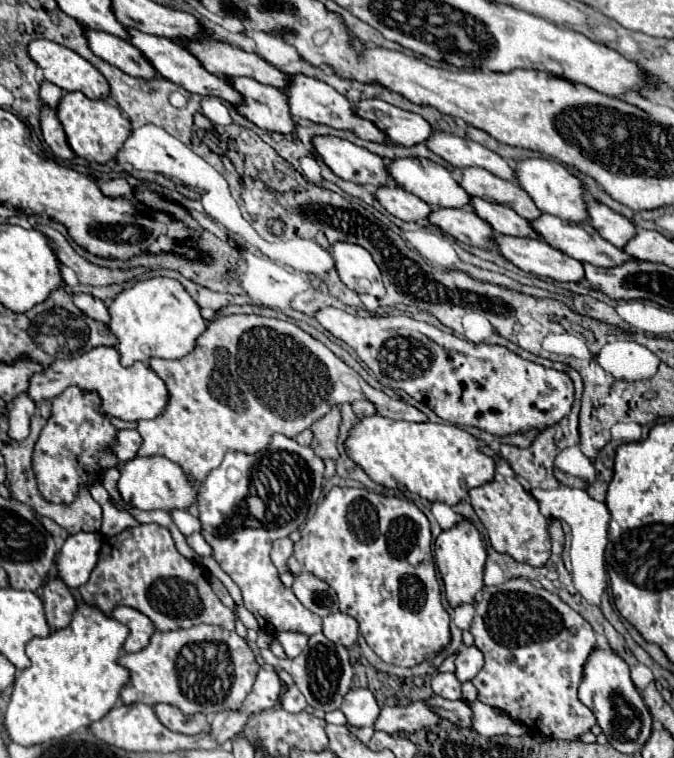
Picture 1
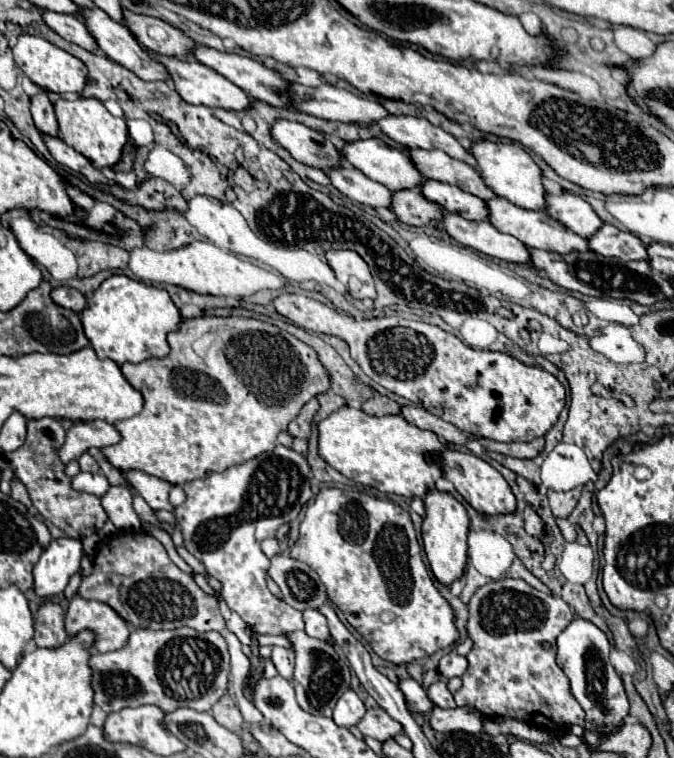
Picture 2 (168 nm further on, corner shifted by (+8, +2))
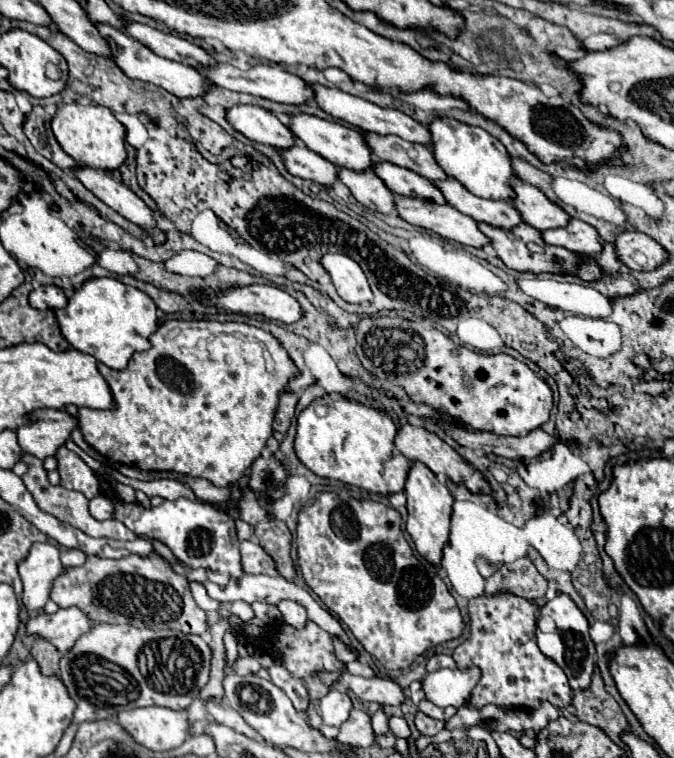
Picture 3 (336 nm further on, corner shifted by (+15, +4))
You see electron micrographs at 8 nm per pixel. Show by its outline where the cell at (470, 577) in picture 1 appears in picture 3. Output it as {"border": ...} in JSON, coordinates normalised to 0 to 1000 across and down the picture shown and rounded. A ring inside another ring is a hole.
{"border":[[[617,607],[608,609],[599,652],[602,652],[602,670],[605,670],[602,699],[611,707],[617,726],[635,741],[653,744],[653,739],[656,739],[656,723],[665,715],[665,704],[668,704],[668,678],[671,678],[671,662],[674,662],[674,657],[668,654],[662,639],[653,636],[650,628],[632,612],[623,612]]]}

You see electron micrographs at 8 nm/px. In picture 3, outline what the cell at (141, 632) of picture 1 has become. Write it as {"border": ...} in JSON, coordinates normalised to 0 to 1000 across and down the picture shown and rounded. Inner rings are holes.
{"border":[[[116,802],[86,805],[83,810],[56,810],[36,821],[39,836],[47,842],[62,842],[83,852],[86,860],[101,860],[107,850],[134,831],[134,815]]]}

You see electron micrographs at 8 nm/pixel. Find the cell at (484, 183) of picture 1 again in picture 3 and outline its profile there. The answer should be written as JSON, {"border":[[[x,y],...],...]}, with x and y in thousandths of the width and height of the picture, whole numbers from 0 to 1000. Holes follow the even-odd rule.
{"border":[[[543,174],[540,187],[546,190],[552,206],[561,211],[573,211],[588,219],[605,222],[635,237],[665,235],[641,208],[641,198],[635,193],[614,190],[591,179],[564,179],[558,174]]]}

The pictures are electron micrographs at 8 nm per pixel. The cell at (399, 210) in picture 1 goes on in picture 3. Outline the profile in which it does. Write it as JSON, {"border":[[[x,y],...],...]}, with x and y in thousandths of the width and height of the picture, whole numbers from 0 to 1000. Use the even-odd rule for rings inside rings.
{"border":[[[439,187],[436,193],[430,195],[418,195],[412,198],[418,211],[421,211],[421,219],[424,224],[433,230],[433,232],[442,232],[442,235],[454,235],[454,237],[463,237],[463,240],[472,240],[484,248],[490,248],[499,237],[501,237],[501,224],[496,216],[490,216],[487,211],[481,211],[478,206],[466,203],[463,198],[457,198],[451,190]]]}

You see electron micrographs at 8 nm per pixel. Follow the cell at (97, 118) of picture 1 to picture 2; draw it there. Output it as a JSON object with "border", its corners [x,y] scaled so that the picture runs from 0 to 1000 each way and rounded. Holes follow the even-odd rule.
{"border":[[[88,129],[82,135],[82,153],[88,161],[88,179],[117,203],[135,211],[141,222],[171,219],[180,208],[180,195],[188,187],[188,166],[182,156],[171,156],[153,135],[141,129]]]}

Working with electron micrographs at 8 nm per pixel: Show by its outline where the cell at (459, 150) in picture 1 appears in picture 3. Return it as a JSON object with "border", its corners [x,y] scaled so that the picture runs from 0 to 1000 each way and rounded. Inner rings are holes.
{"border":[[[463,111],[463,121],[466,121],[466,132],[475,140],[475,145],[481,145],[484,150],[490,150],[499,158],[516,161],[519,166],[525,166],[525,169],[531,169],[537,174],[558,174],[558,177],[567,177],[567,179],[588,177],[588,179],[593,179],[599,185],[608,185],[608,187],[638,190],[638,174],[635,174],[635,169],[629,164],[617,161],[614,156],[602,153],[593,145],[564,142],[564,140],[546,135],[546,132],[537,132],[531,127],[522,127],[522,124],[513,124],[504,116],[487,116],[487,113],[475,113],[475,111]]]}

